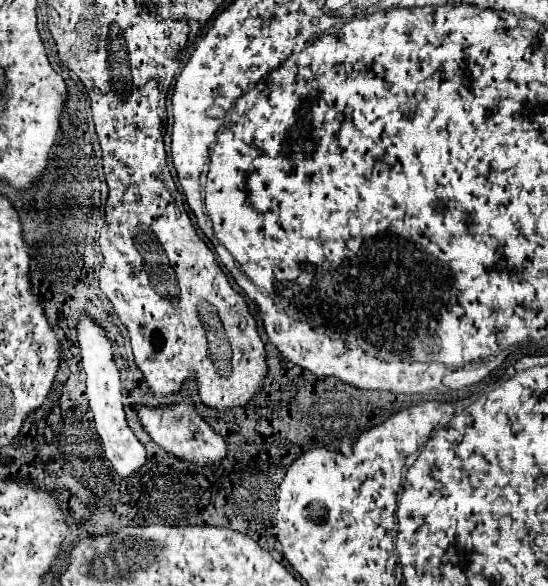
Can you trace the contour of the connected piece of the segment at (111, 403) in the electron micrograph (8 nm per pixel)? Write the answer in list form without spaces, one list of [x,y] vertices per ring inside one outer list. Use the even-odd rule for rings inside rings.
[[[87,312],[81,316],[77,332],[79,332],[83,368],[85,368],[85,374],[87,374],[85,396],[89,400],[89,408],[93,412],[93,422],[95,422],[95,430],[99,432],[101,446],[109,446],[109,450],[103,450],[103,454],[111,458],[109,462],[113,464],[117,474],[127,478],[127,476],[135,474],[135,470],[139,466],[143,466],[143,462],[147,460],[147,454],[145,454],[143,444],[137,440],[137,436],[131,432],[131,428],[127,426],[127,420],[125,420],[125,412],[123,412],[123,404],[121,404],[121,392],[119,392],[121,390],[119,370],[113,362],[111,342],[105,338],[103,330],[91,320],[91,316]]]

